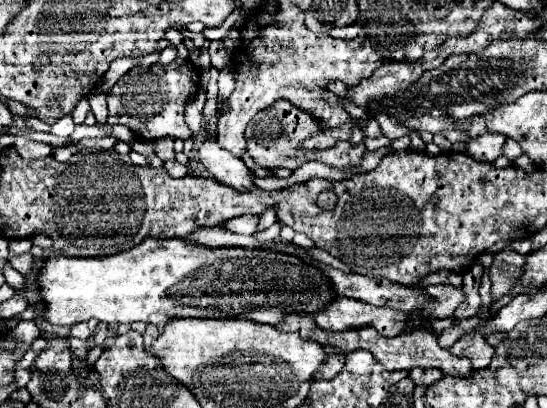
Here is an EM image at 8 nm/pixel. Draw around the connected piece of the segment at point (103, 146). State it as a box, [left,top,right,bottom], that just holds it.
[79,136,117,150]

